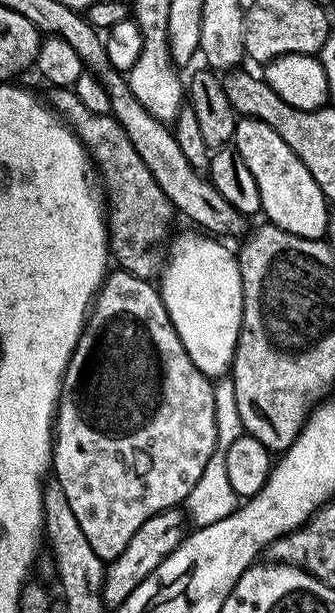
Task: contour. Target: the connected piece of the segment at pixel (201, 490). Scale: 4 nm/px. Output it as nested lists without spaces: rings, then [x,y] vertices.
[[[221,378],[215,384],[215,388],[216,444],[214,453],[210,457],[210,461],[206,461],[206,469],[202,469],[202,477],[198,477],[198,485],[194,485],[194,489],[190,489],[186,500],[187,518],[191,522],[193,519],[196,527],[214,525],[214,521],[222,521],[226,517],[230,517],[230,513],[234,513],[238,506],[238,496],[234,493],[226,473],[226,452],[240,435],[245,434],[245,429],[242,425],[242,417],[238,417],[238,400],[234,398],[234,385],[231,378]]]

